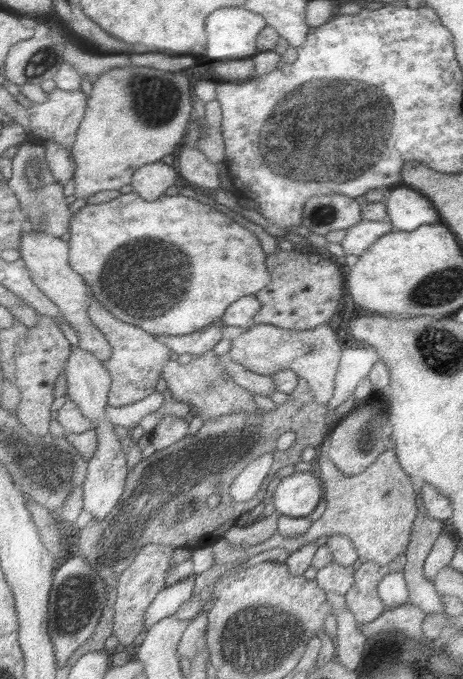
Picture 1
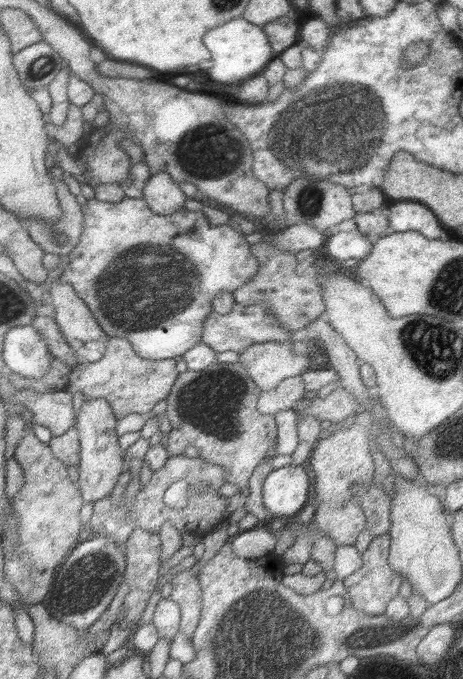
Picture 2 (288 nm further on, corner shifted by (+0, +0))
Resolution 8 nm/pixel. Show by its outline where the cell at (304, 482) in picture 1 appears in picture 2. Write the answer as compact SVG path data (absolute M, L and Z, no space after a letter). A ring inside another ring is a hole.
M283 466L263 480L261 502L273 518L293 520L305 508L307 474L301 466Z

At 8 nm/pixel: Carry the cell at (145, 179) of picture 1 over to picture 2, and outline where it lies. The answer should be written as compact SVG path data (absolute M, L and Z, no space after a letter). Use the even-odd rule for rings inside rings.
M167 172L153 174L143 186L143 200L157 216L171 216L183 208L187 196Z

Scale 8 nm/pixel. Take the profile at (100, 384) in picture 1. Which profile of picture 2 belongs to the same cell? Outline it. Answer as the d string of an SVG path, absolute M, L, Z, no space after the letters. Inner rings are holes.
M105 398L85 400L85 404L77 416L77 422L75 422L75 428L79 432L79 444L81 444L81 462L77 466L79 480L75 486L81 492L83 504L87 504L87 502L95 504L95 502L107 498L111 494L117 478L123 474L123 466L125 466L123 454L125 452L119 450L119 444L117 444L119 436L115 434L115 426L117 426L117 418L113 414L111 404Z

